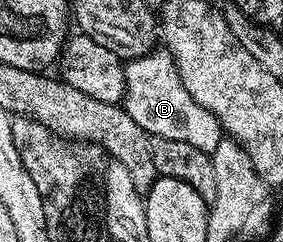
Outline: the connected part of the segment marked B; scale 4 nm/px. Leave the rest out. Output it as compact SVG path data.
M153 50L147 56L138 56L135 60L126 61L127 92L121 106L145 130L150 137L172 139L176 142L187 142L201 151L211 153L225 138L221 122L201 102L197 102L185 90L181 74L175 65L175 57L166 50Z

